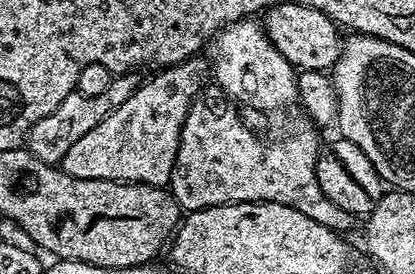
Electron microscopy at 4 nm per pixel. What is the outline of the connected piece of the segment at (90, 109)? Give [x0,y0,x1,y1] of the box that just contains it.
[27,71,139,166]

